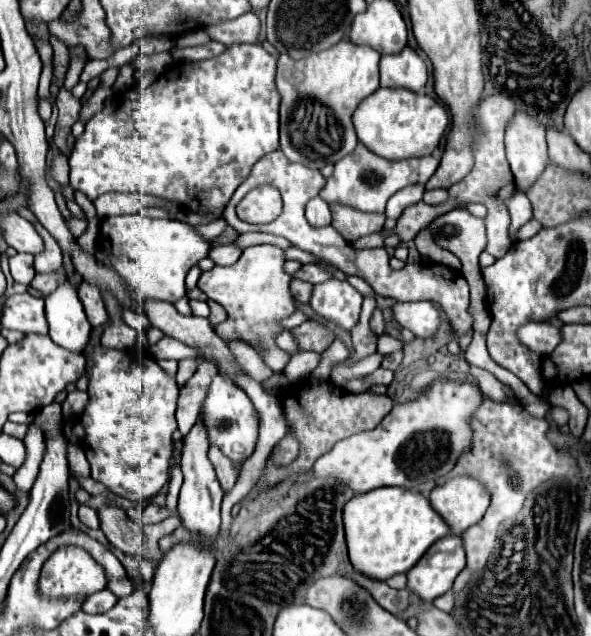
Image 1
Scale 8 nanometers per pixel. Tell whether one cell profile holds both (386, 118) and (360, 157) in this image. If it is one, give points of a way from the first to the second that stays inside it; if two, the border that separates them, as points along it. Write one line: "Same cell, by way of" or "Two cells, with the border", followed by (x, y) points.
Two cells, with the border (359, 142), (365, 145), (372, 153), (389, 160), (404, 160), (432, 154)

